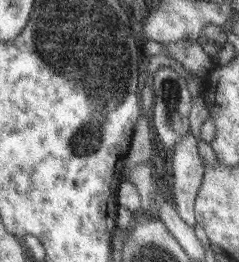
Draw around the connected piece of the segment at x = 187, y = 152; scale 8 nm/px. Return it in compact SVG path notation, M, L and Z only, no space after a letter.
M188 132L172 150L173 186L176 211L190 227L195 228L195 197L204 179L204 163L199 157L197 138Z

